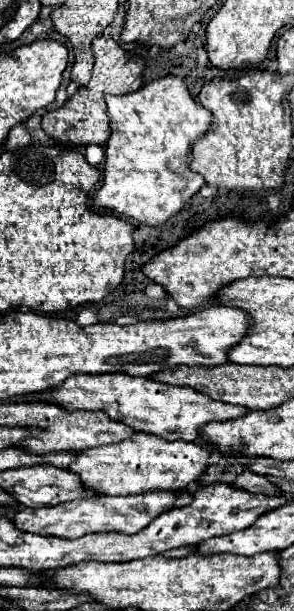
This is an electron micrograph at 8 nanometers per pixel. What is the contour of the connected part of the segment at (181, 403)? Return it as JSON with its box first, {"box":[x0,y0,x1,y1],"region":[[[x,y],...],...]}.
{"box":[46,373,248,441],"region":[[[124,373],[72,375],[64,383],[52,387],[46,401],[66,411],[104,411],[110,419],[124,423],[134,431],[146,431],[166,441],[198,441],[198,429],[208,421],[228,421],[242,417],[248,411],[244,407],[214,401],[190,387],[172,387],[150,381],[148,377],[128,377]]]}

